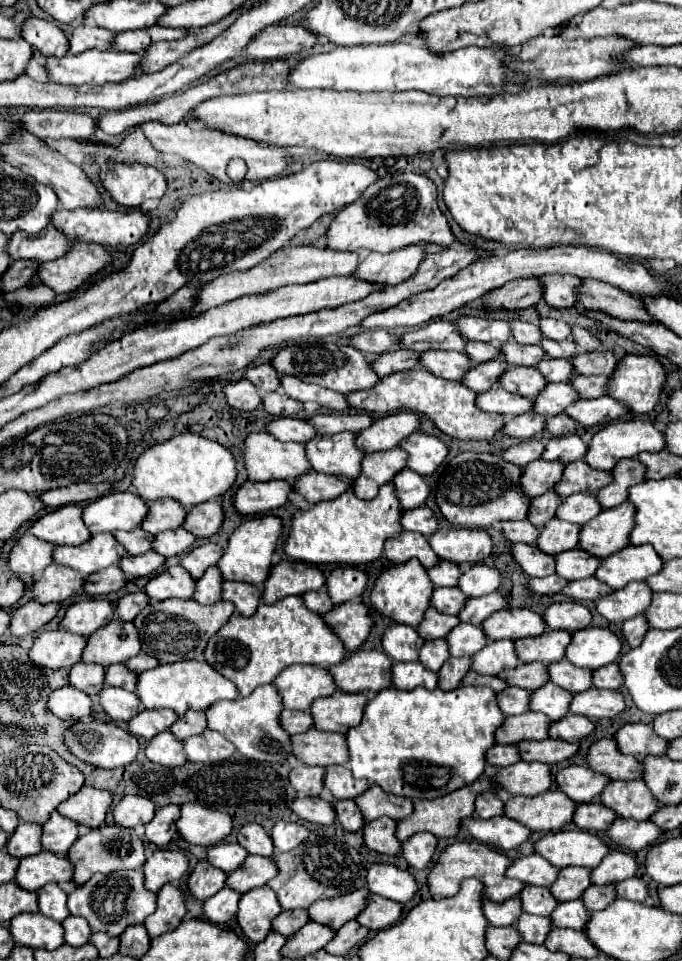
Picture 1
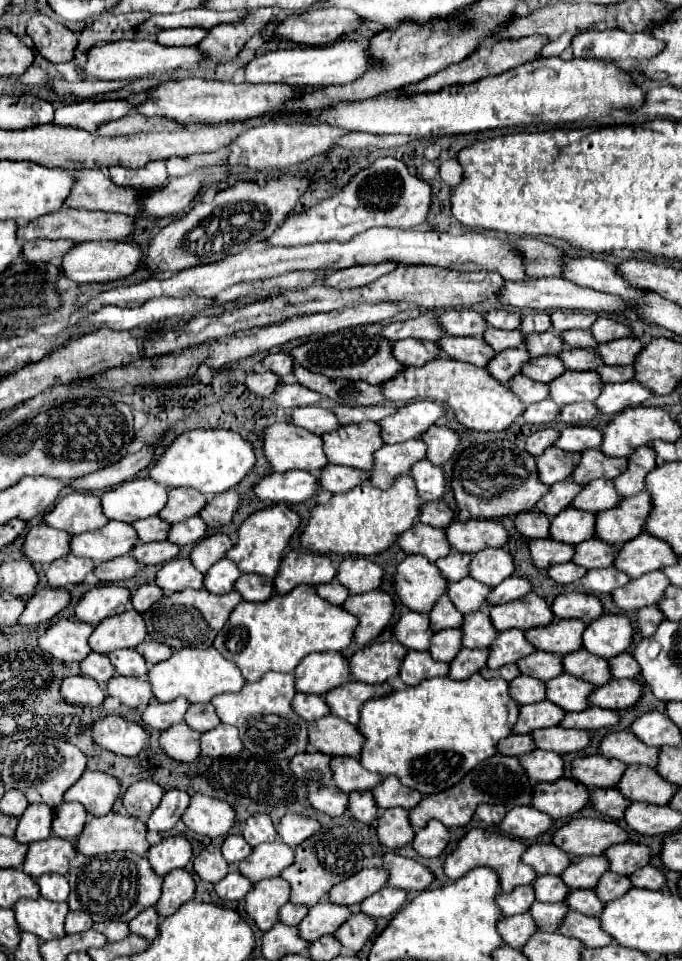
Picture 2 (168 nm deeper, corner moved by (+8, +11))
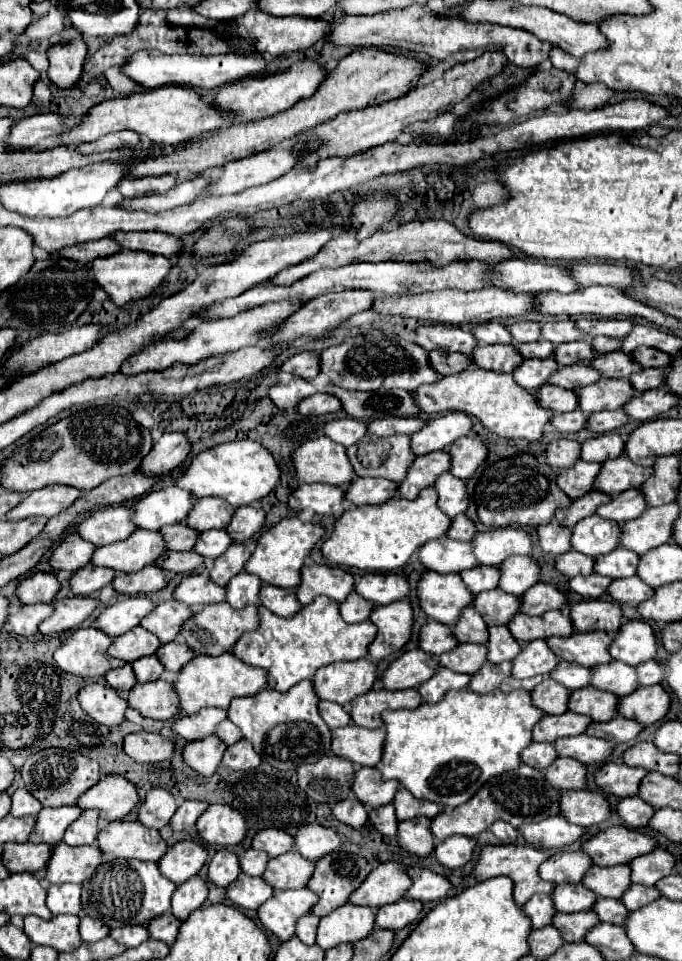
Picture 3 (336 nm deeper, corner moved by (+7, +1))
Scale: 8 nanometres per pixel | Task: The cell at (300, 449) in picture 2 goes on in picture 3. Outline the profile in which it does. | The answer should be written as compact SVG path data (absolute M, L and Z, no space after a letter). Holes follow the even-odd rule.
M327 437L305 441L291 453L291 463L299 483L329 483L345 487L353 479L353 467L345 455L345 447Z

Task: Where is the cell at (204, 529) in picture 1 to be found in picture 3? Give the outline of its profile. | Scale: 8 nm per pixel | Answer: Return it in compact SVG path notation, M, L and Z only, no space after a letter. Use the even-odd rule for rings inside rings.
M245 505L241 509L235 509L233 521L229 521L229 525L225 525L225 531L229 533L229 537L235 543L243 543L243 541L251 539L257 531L261 531L263 521L265 521L265 511L261 507Z

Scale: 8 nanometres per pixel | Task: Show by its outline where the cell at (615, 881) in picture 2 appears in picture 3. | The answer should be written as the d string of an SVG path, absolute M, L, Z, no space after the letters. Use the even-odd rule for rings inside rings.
M631 885L631 887L625 891L625 897L621 897L621 903L623 903L629 911L635 911L635 909L641 909L643 905L655 901L657 897L661 897L661 893L659 893L655 887Z

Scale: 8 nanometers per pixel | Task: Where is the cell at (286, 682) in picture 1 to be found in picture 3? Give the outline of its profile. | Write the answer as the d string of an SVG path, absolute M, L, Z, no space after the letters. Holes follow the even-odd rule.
M367 659L339 661L323 665L313 677L313 689L319 699L327 699L339 705L349 705L353 697L371 689L377 673Z

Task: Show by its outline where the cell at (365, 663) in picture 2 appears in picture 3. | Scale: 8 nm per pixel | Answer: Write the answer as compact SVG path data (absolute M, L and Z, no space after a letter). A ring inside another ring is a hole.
M421 649L401 653L381 675L381 683L389 691L411 689L417 683L429 679L439 667L437 657L423 653Z

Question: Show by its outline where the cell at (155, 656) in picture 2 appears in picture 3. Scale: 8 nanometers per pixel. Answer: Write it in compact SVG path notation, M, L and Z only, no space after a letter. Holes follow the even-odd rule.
M171 641L171 643L165 643L165 645L161 645L161 649L157 649L157 659L163 663L163 667L167 669L167 671L173 671L173 673L177 673L187 661L191 661L191 657L195 655L185 643L175 643L175 641Z

